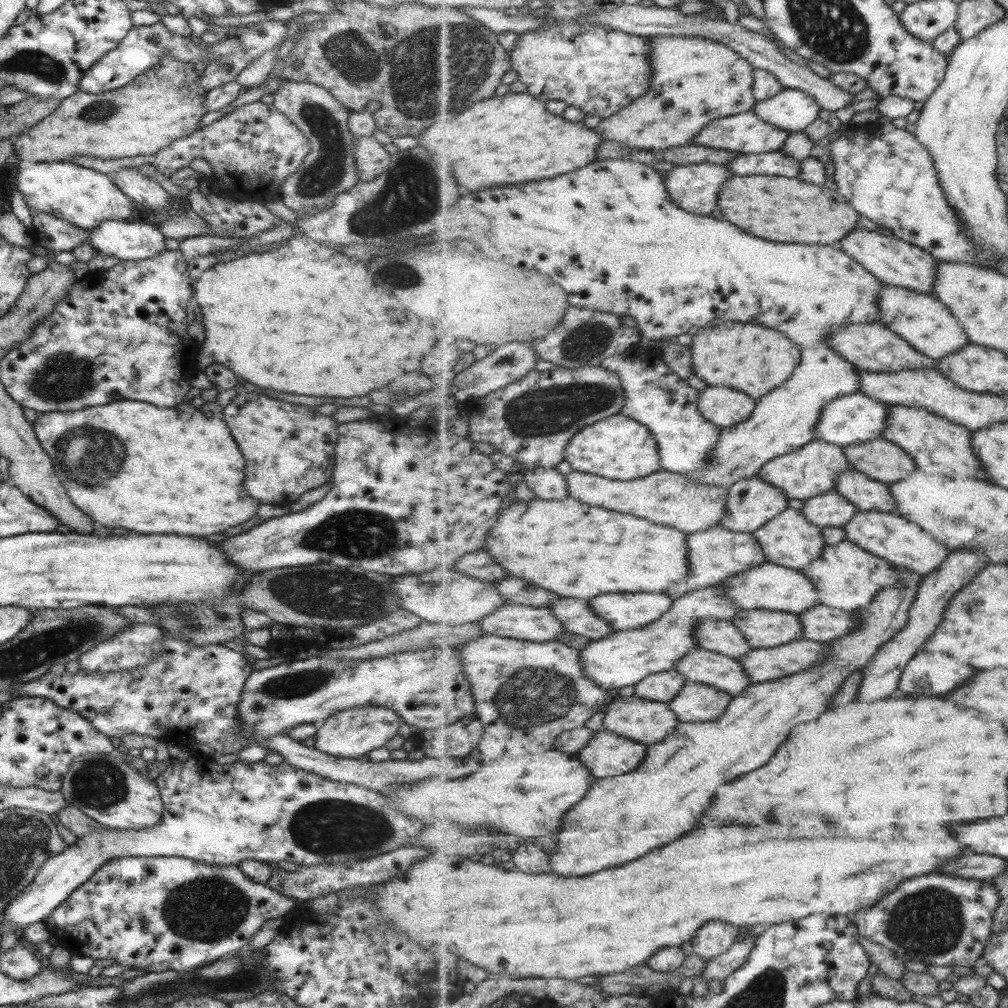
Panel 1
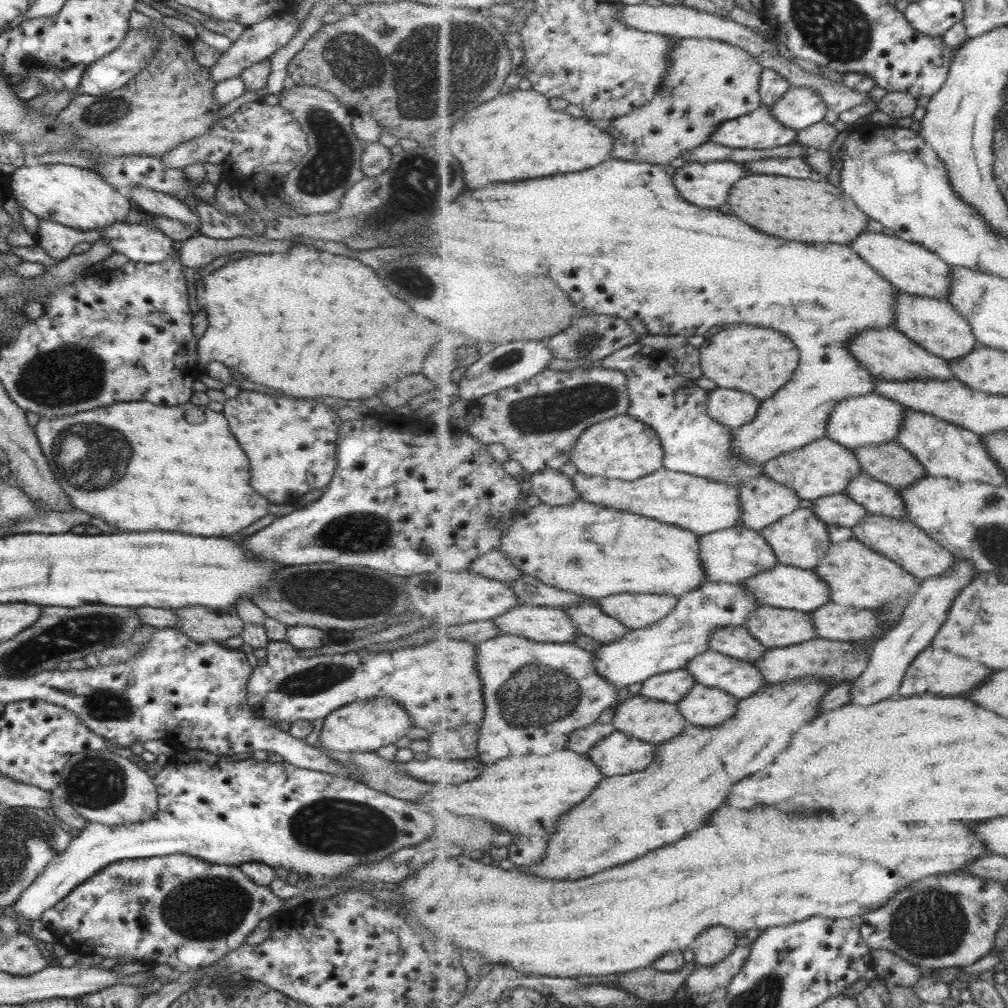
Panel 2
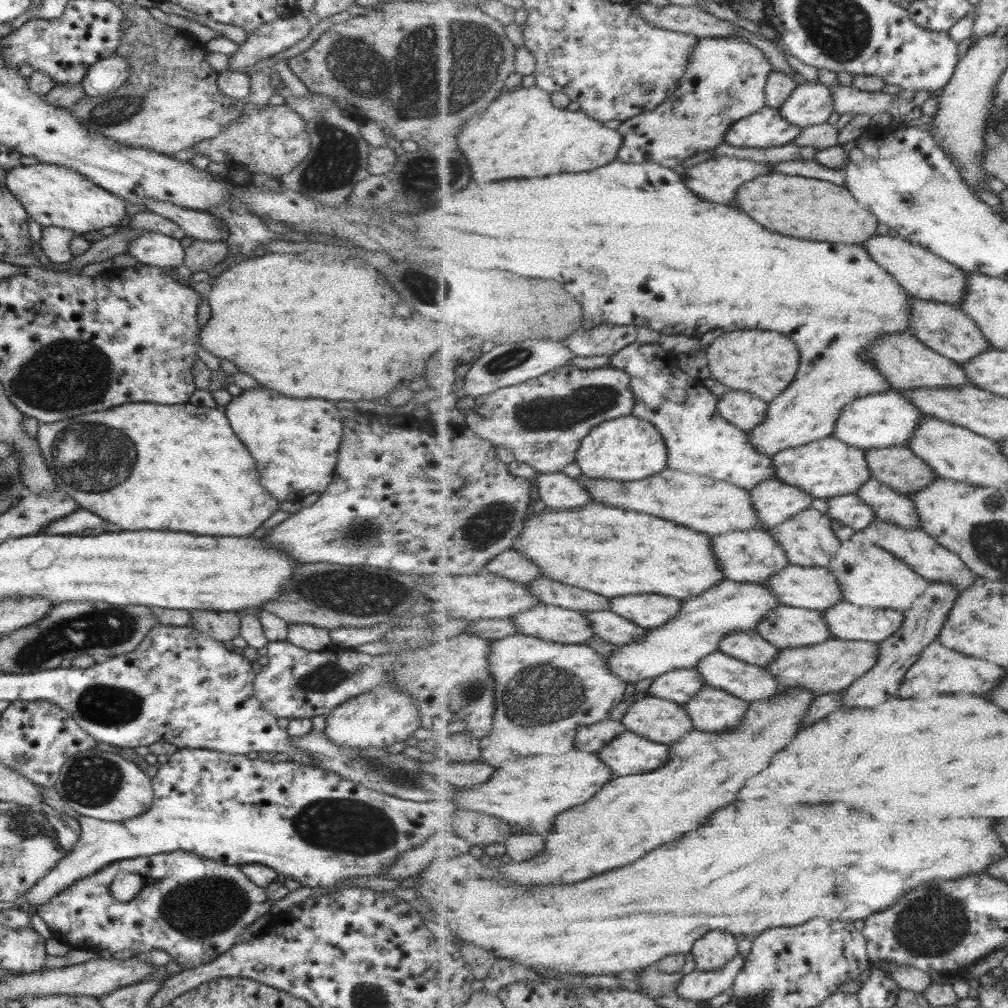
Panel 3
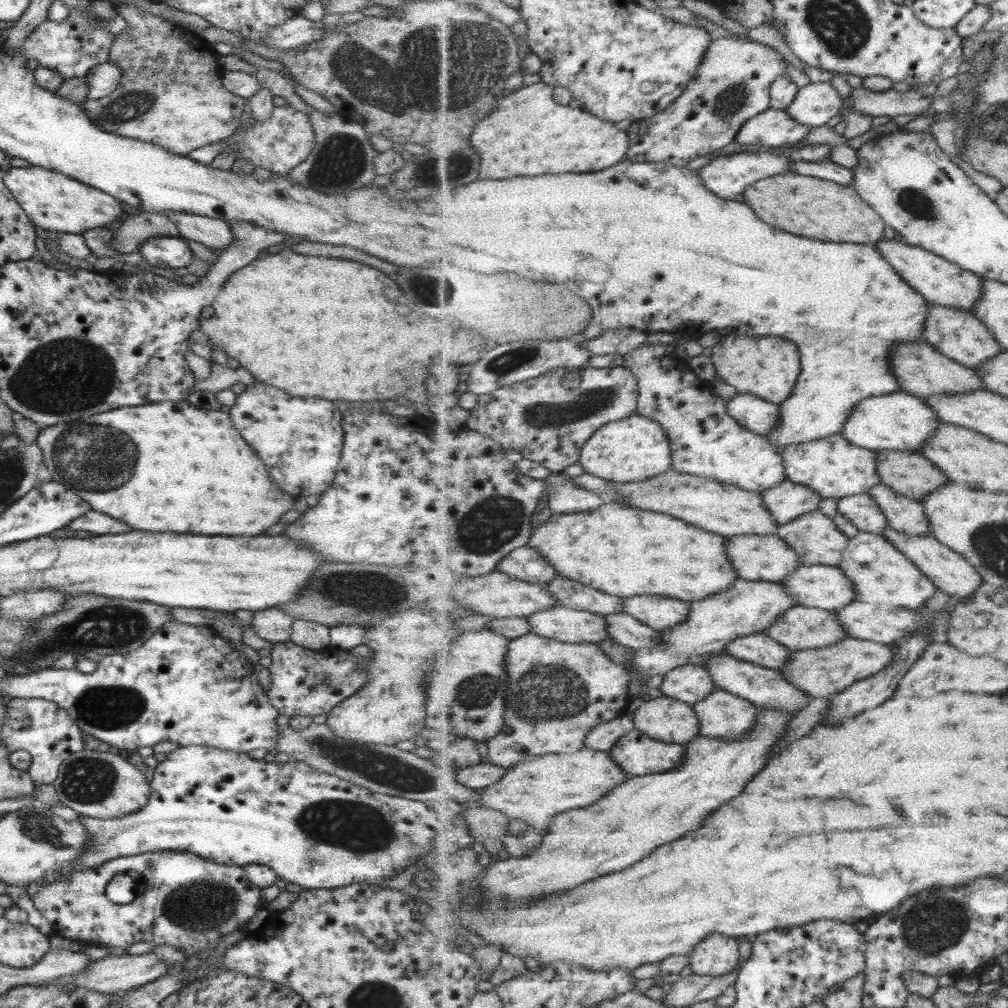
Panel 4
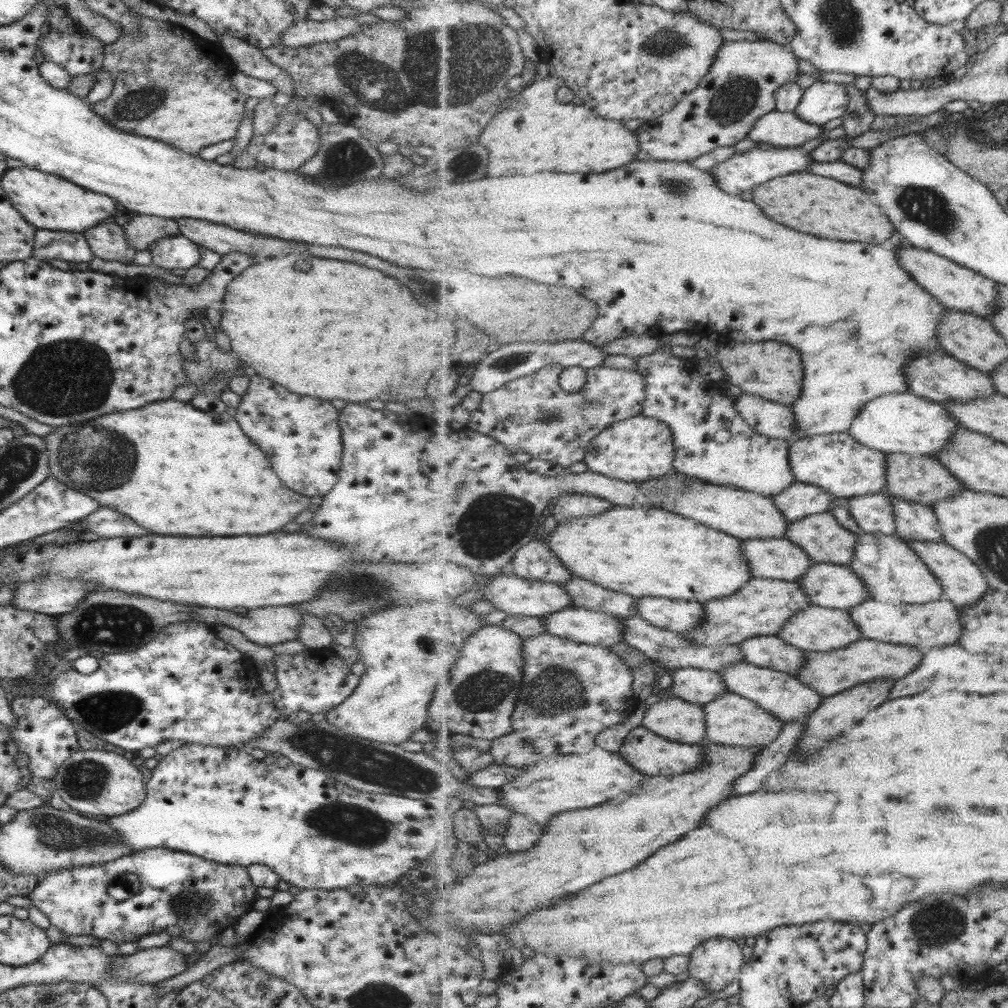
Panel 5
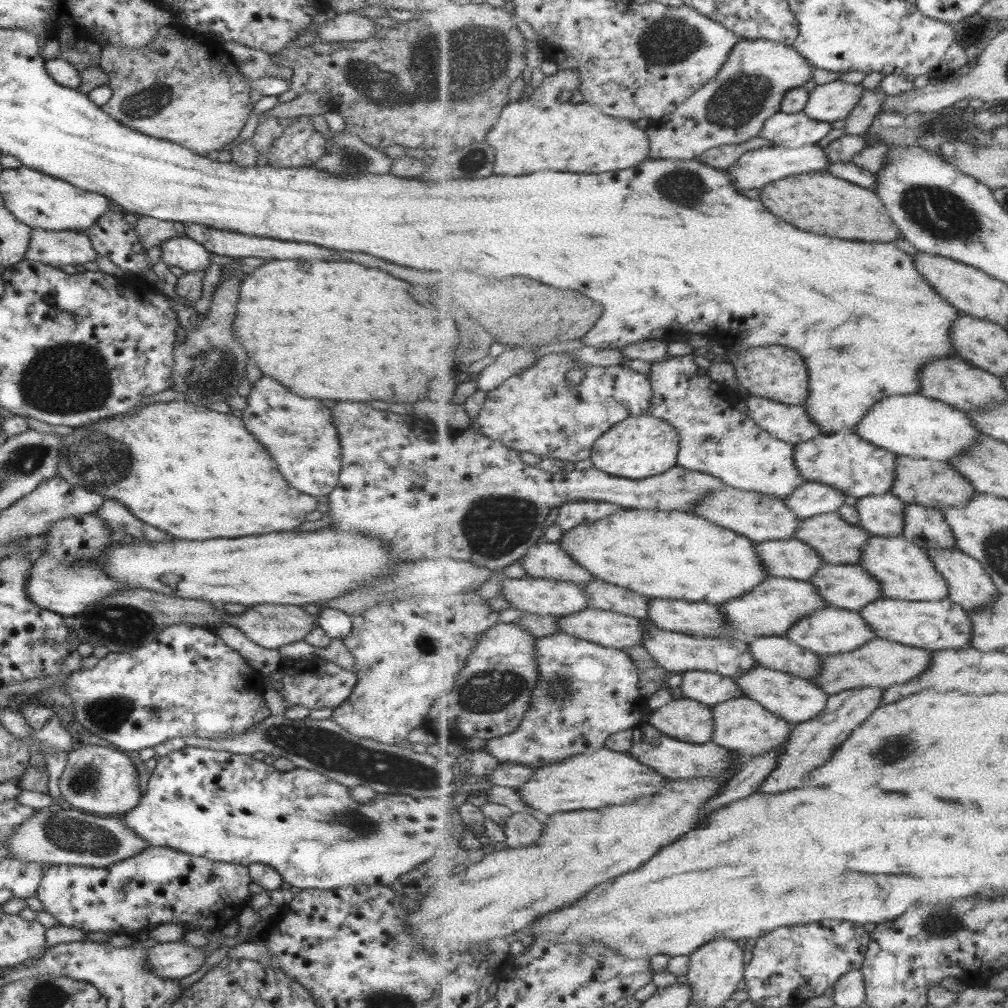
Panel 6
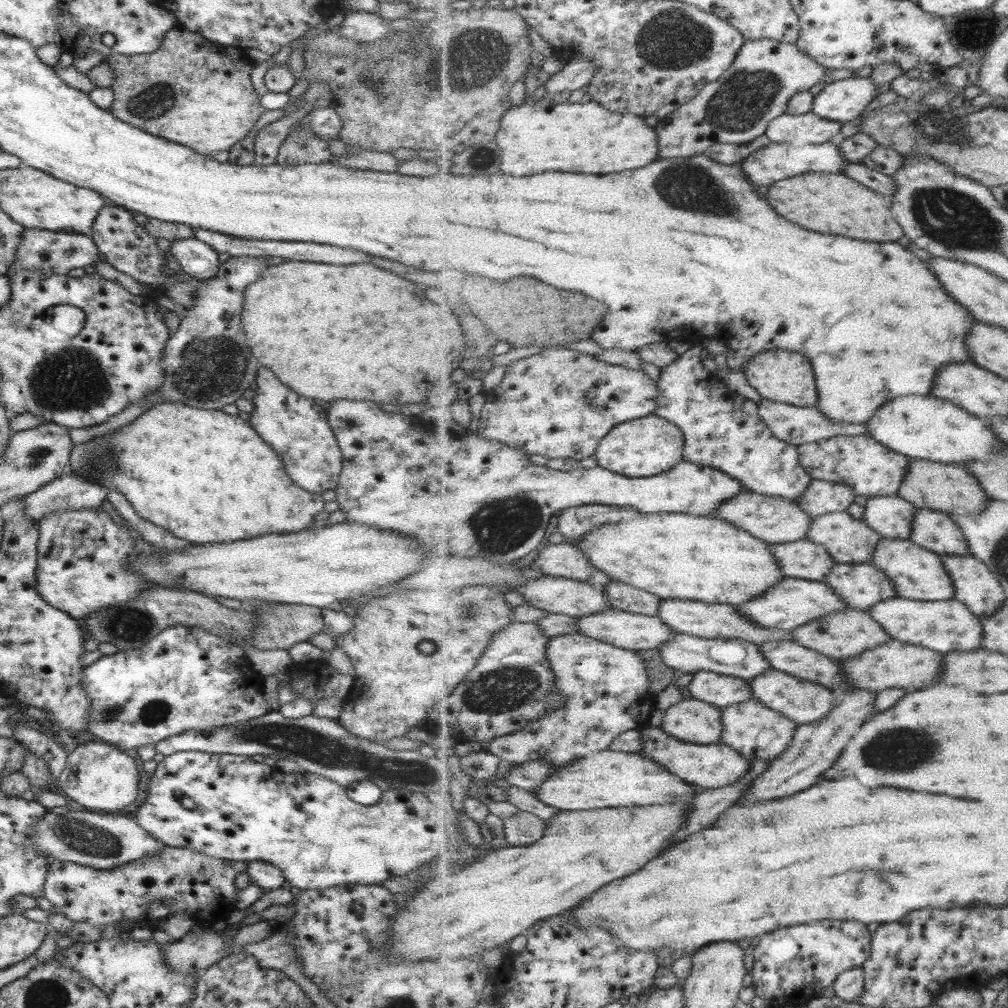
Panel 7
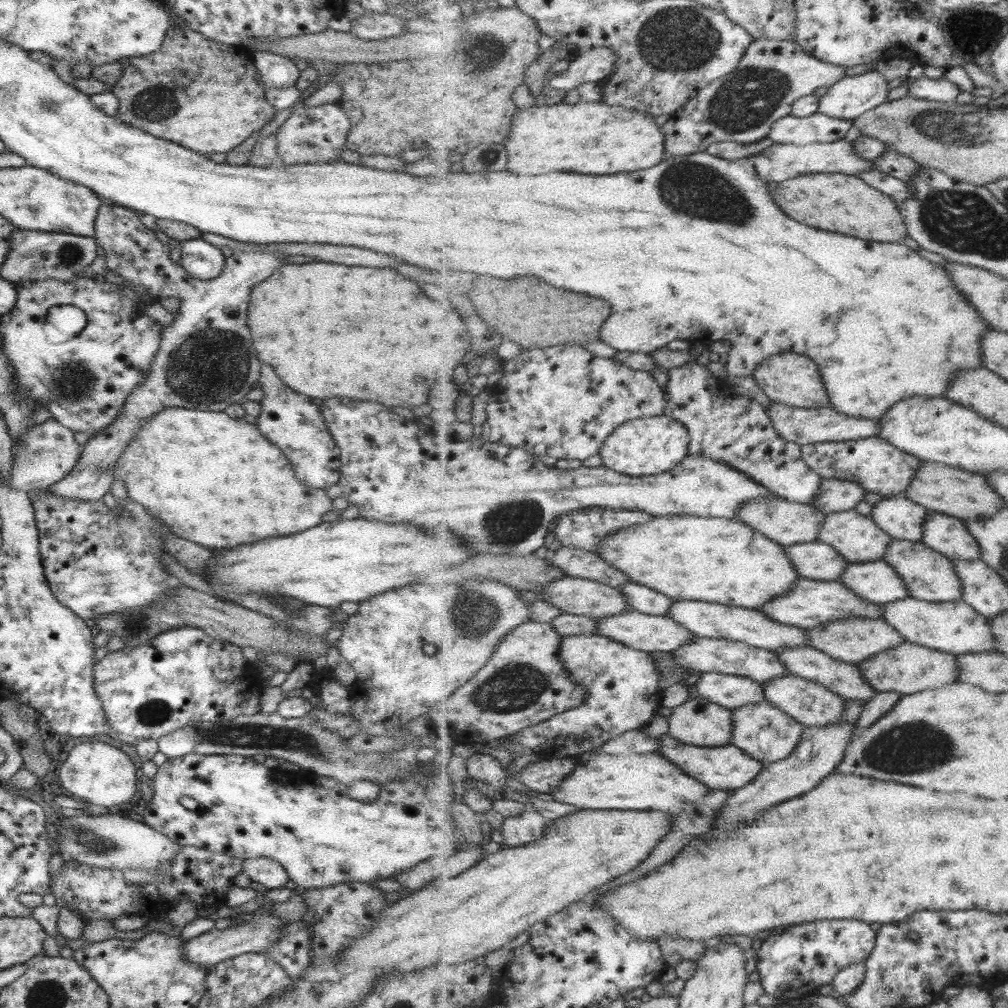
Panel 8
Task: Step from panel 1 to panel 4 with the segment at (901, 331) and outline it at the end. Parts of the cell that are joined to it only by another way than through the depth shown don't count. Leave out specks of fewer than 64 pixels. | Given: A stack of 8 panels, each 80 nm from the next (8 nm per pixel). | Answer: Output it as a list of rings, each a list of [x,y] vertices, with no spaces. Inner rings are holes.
[[[931,305],[929,307],[924,340],[940,349],[945,356],[952,357],[959,364],[973,369],[989,362],[994,356],[1001,355],[1005,351],[1003,344],[988,329],[988,325],[983,320],[979,320],[979,317],[975,316],[973,312],[943,305]]]

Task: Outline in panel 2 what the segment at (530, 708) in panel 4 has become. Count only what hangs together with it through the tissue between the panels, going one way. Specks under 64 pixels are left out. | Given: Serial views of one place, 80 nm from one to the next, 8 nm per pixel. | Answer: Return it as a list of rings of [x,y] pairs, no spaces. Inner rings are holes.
[[[501,635],[477,645],[476,659],[484,681],[486,702],[484,724],[480,727],[478,740],[478,761],[482,763],[496,763],[521,755],[550,755],[567,749],[566,744],[573,731],[597,723],[603,710],[615,707],[624,697],[622,690],[597,672],[593,652],[573,643],[538,642],[527,637]]]

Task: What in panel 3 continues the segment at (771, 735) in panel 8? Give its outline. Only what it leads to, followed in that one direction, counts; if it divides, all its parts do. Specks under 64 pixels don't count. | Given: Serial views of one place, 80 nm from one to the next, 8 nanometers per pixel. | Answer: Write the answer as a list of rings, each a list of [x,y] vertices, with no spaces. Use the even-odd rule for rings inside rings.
[[[705,685],[689,702],[684,704],[684,707],[692,717],[695,729],[718,733],[738,727],[738,724],[744,721],[749,705],[749,701],[743,700],[733,693]]]

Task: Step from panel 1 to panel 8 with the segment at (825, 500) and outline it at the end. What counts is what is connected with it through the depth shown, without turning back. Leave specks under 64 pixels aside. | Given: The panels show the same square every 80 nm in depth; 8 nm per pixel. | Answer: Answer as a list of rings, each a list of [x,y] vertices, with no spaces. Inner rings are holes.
[[[900,495],[877,502],[870,516],[894,540],[923,542],[925,522],[931,515],[925,506]]]

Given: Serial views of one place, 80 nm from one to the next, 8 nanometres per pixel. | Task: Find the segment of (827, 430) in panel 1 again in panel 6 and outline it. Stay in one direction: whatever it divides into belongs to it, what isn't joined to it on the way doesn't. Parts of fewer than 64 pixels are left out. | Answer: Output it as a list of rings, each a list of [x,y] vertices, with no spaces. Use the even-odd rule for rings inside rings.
[[[921,393],[893,395],[875,403],[854,430],[871,444],[903,456],[949,461],[964,455],[983,435],[967,411]]]

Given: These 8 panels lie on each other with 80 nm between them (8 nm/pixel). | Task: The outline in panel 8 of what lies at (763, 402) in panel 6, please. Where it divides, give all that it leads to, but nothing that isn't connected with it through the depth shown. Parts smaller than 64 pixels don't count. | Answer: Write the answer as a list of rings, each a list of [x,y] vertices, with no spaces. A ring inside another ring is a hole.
[[[773,403],[768,407],[768,413],[769,416],[772,417],[777,432],[779,432],[785,440],[793,441],[801,446],[804,444],[857,440],[879,436],[881,430],[879,419],[849,416],[831,406],[814,406],[812,409],[808,409],[797,408],[783,403]]]

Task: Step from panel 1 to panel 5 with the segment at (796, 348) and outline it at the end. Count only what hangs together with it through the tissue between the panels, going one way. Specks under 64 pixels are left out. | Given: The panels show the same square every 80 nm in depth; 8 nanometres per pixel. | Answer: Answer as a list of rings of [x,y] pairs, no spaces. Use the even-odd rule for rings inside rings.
[[[776,340],[761,342],[719,342],[716,359],[724,368],[726,382],[737,386],[743,393],[762,396],[781,404],[793,404],[804,387],[803,354],[790,344]]]

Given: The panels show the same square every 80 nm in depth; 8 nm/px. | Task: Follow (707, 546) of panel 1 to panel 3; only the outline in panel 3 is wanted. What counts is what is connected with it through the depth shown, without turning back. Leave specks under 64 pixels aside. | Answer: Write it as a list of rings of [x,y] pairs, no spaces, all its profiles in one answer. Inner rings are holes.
[[[743,530],[743,532],[729,532],[729,534],[713,535],[712,547],[719,565],[723,569],[726,580],[745,583],[765,583],[777,572],[789,568],[789,556],[785,549],[775,541],[770,533],[764,530]]]

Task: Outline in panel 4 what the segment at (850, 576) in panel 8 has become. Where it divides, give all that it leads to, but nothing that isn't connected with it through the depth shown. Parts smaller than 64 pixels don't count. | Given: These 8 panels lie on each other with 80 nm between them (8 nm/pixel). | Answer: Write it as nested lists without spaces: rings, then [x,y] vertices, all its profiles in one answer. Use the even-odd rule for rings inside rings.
[[[803,565],[781,583],[803,606],[836,611],[856,600],[856,585],[838,566]]]

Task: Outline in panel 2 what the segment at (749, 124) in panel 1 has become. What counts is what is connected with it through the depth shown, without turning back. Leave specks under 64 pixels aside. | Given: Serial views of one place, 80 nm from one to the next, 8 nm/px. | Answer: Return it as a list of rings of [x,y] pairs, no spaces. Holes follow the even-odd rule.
[[[762,104],[756,111],[750,112],[748,115],[721,123],[719,130],[715,132],[711,140],[733,148],[759,148],[761,150],[761,148],[775,148],[792,144],[798,135],[799,132],[795,128],[789,128],[776,119],[769,105]]]

